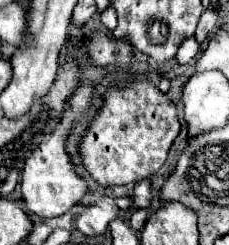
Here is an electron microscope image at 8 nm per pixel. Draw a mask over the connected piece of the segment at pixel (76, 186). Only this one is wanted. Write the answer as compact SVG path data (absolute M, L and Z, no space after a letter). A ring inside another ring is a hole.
M81 82L73 90L73 94L67 98L67 104L63 104L63 116L61 116L55 132L51 134L51 138L47 142L39 144L25 160L23 174L21 174L23 200L31 212L35 212L43 218L55 218L55 216L65 214L75 204L79 204L79 200L87 194L87 182L81 176L77 176L75 166L73 166L69 154L65 152L65 148L67 148L69 134L75 128L75 122L91 108L93 92L95 92L95 86L91 82Z

